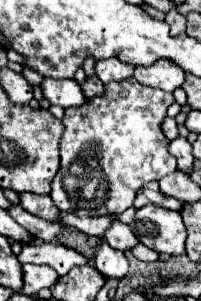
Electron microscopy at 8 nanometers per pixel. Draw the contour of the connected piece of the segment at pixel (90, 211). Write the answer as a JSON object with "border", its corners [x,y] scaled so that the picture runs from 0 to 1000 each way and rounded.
{"border":[[[642,256],[602,276],[522,282],[522,302],[493,322],[423,329],[393,355],[323,362],[313,389],[313,455],[294,468],[303,555],[254,608],[254,661],[294,701],[363,708],[383,721],[483,721],[532,708],[612,708],[662,681],[682,635],[741,608],[791,601],[801,588],[881,568],[871,522],[831,502],[841,462],[801,435],[801,409],[831,389],[831,355],[861,342],[861,316],[801,296],[711,289],[672,256]]]}

